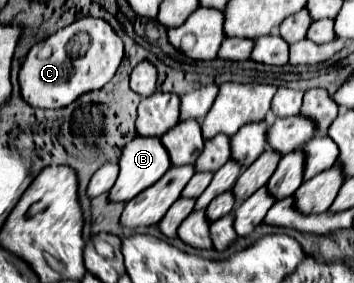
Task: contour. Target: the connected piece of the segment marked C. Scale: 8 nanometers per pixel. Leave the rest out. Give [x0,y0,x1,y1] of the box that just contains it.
[18,17,124,109]

